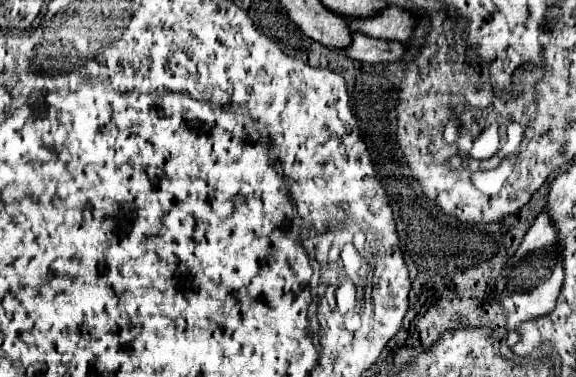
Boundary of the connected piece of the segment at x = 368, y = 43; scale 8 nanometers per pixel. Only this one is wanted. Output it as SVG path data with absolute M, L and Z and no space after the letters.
M354 32L352 46L344 50L344 54L358 62L368 64L382 64L382 62L400 62L406 54L406 44L370 38L362 32Z

